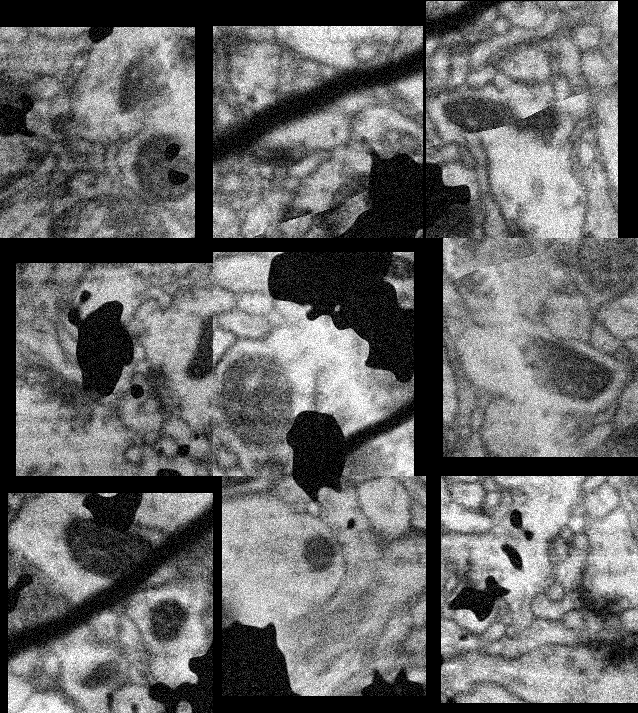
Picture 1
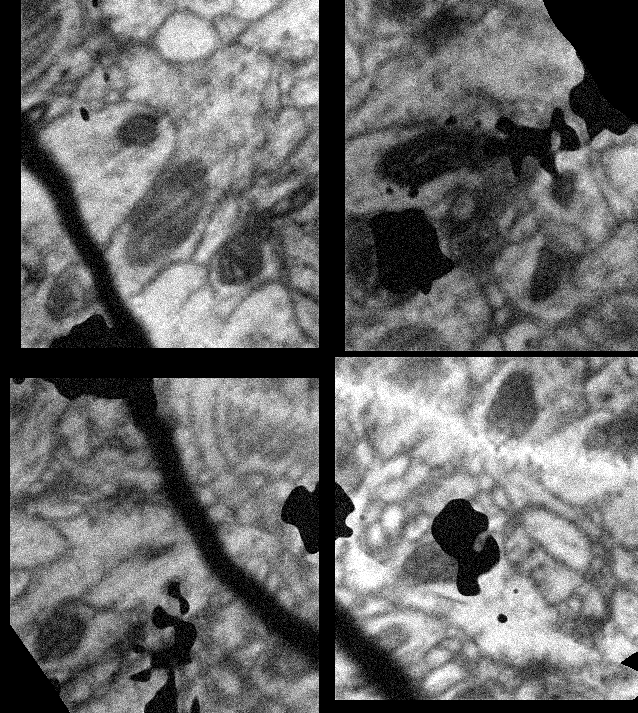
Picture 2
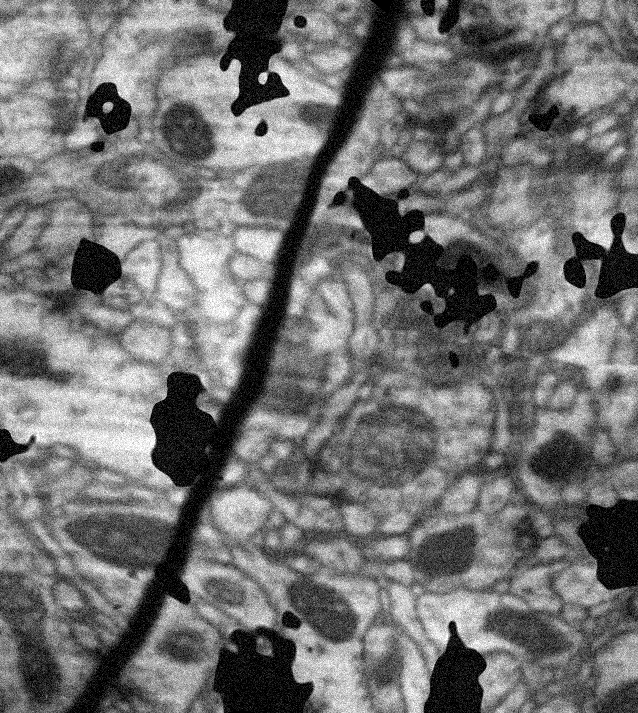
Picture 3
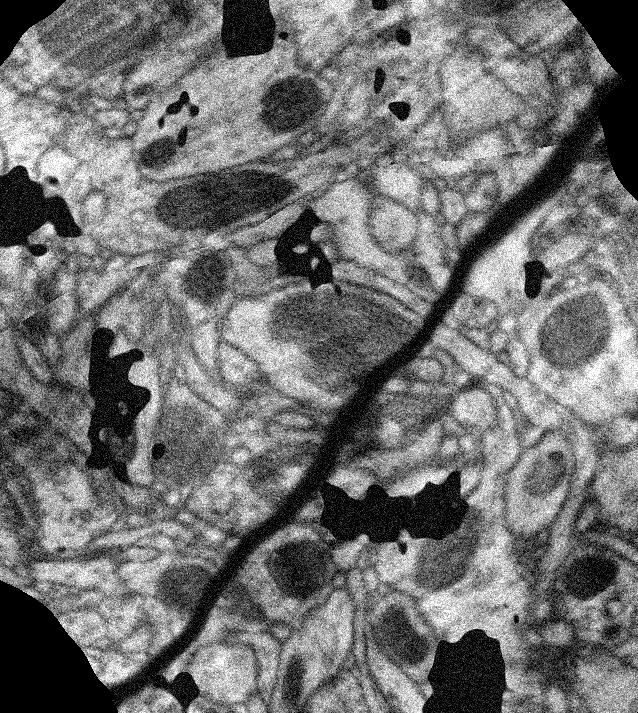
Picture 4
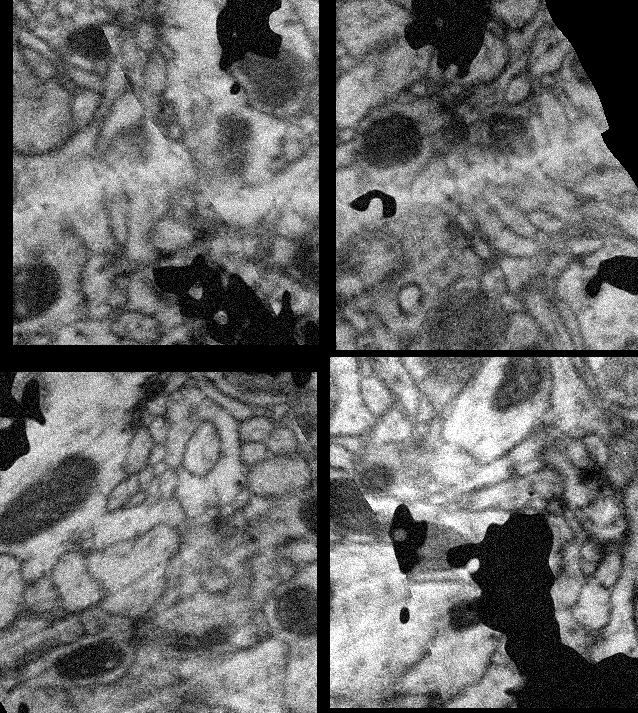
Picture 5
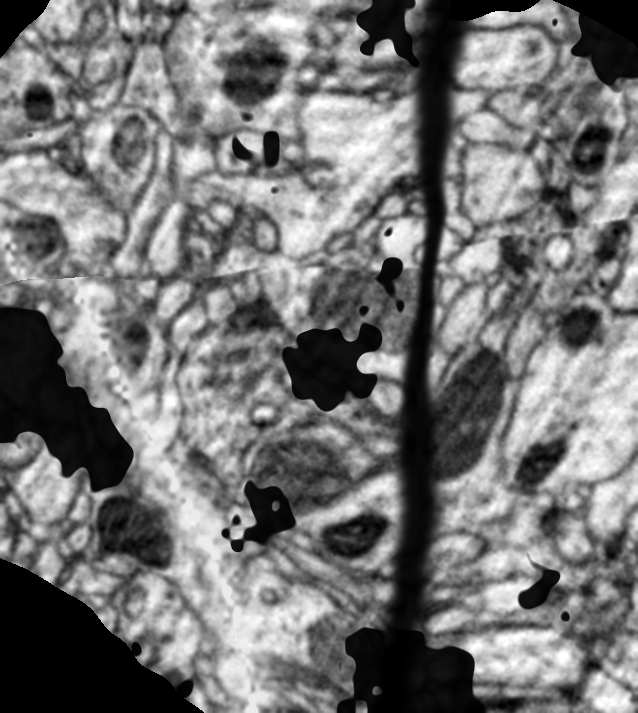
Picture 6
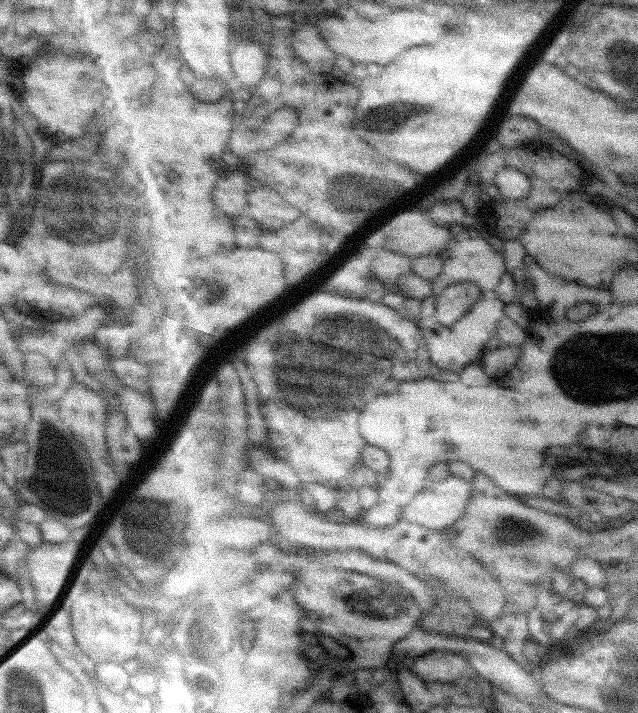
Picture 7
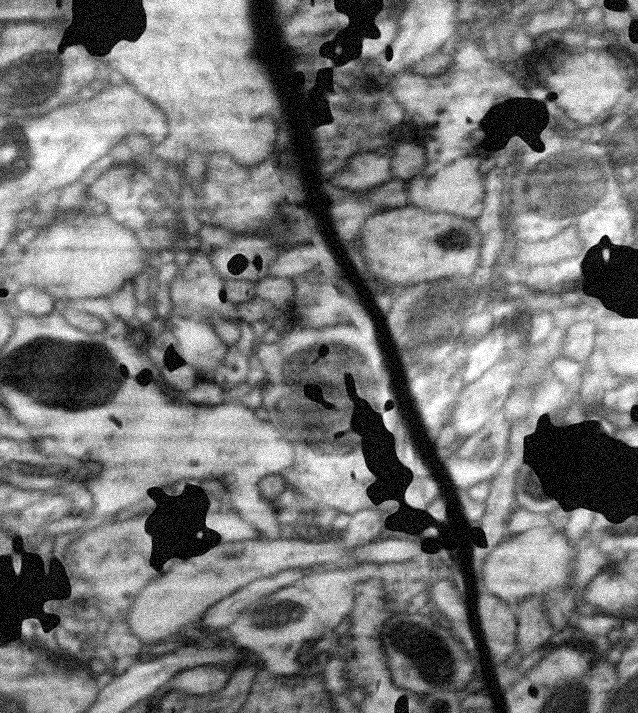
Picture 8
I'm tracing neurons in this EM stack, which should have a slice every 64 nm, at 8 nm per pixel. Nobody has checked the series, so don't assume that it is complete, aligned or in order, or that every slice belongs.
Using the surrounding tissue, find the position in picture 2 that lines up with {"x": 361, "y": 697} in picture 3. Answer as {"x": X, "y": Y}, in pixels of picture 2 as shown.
{"x": 531, "y": 603}

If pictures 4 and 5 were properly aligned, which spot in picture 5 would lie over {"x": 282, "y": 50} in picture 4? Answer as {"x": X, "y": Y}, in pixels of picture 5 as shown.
{"x": 305, "y": 671}

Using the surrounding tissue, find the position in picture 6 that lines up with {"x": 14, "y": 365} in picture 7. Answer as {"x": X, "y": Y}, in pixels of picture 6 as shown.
{"x": 202, "y": 605}

